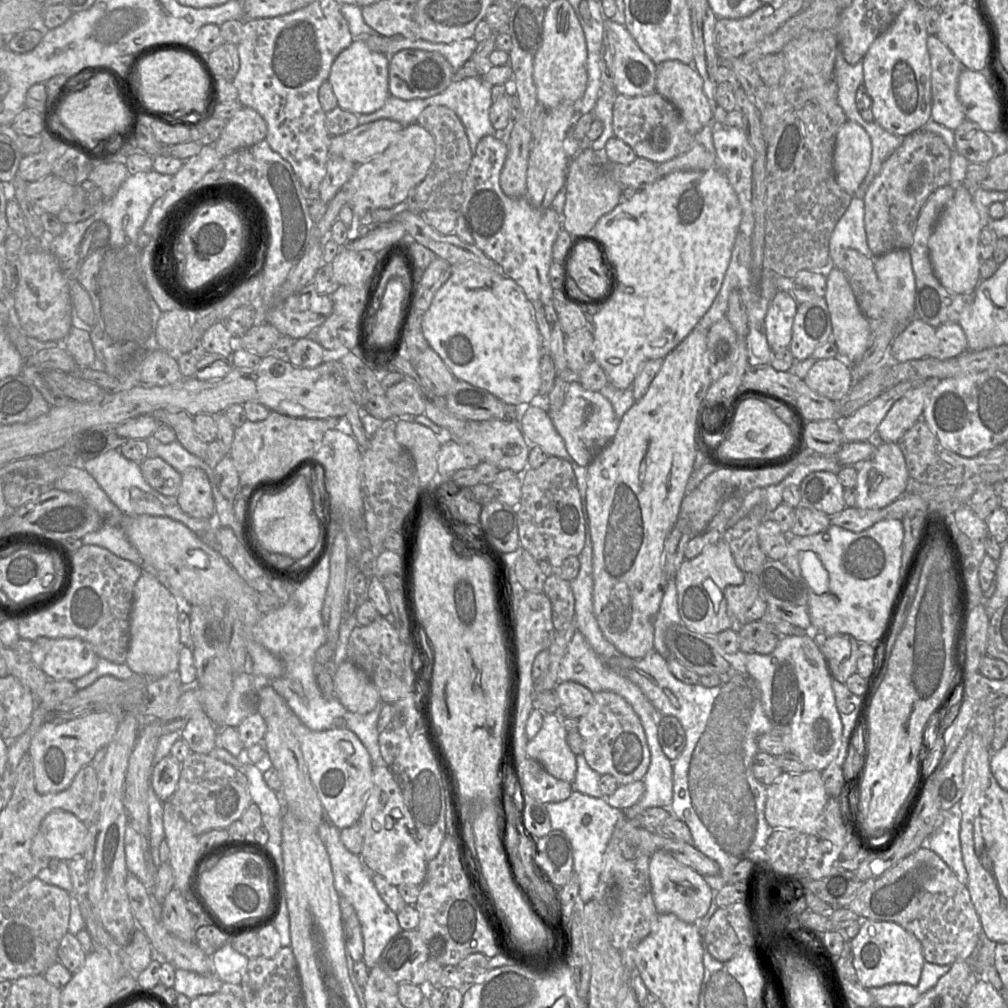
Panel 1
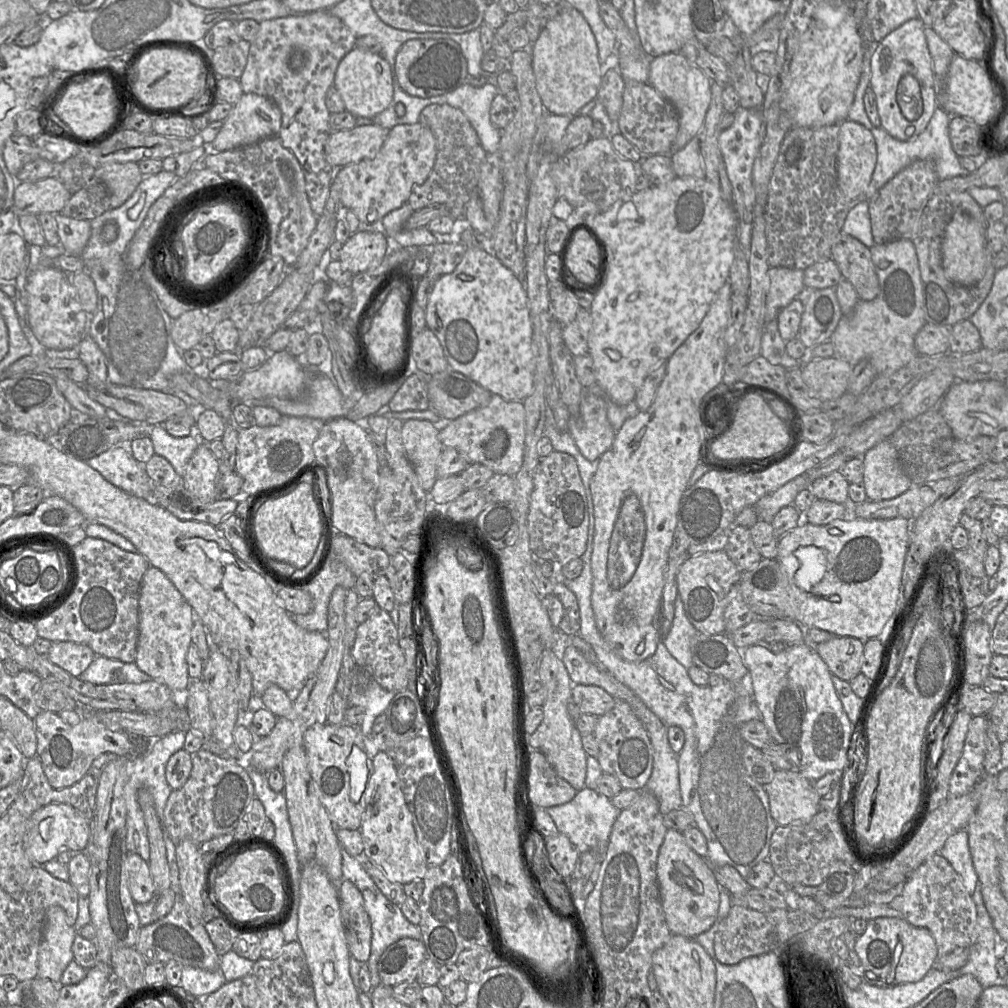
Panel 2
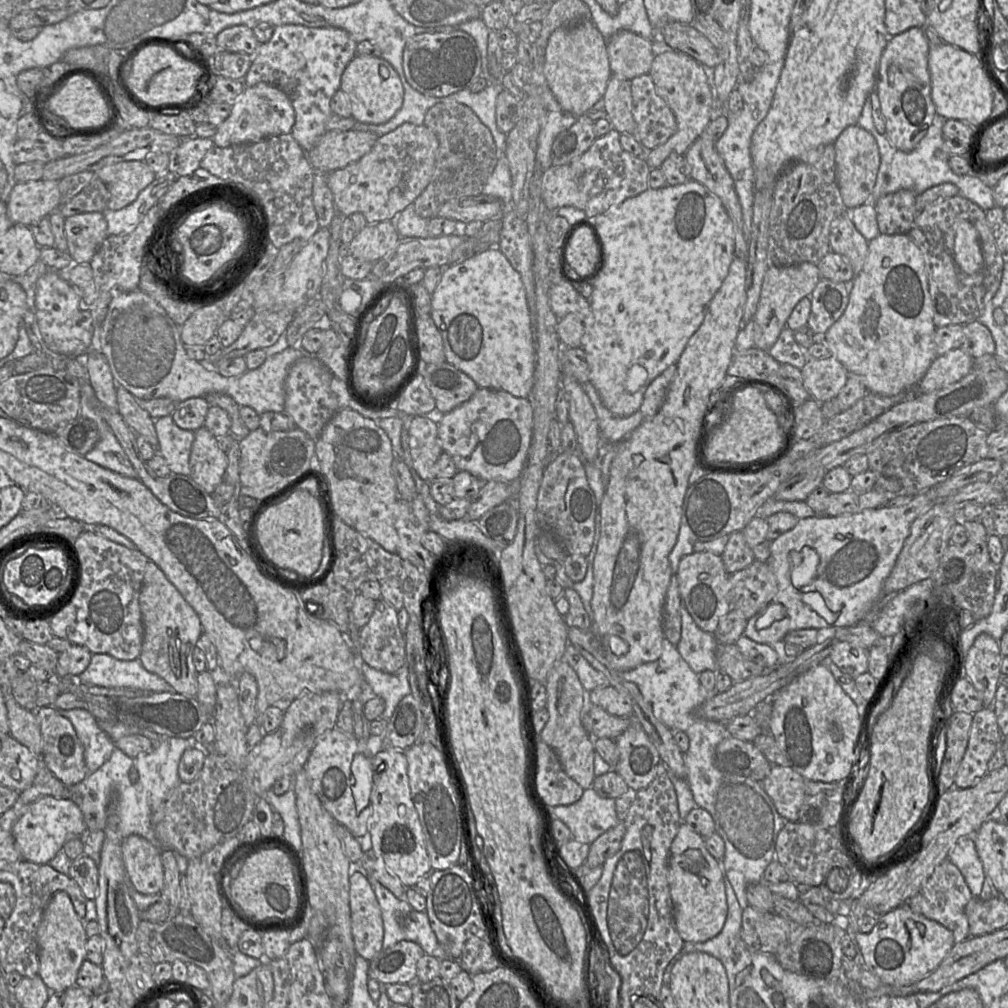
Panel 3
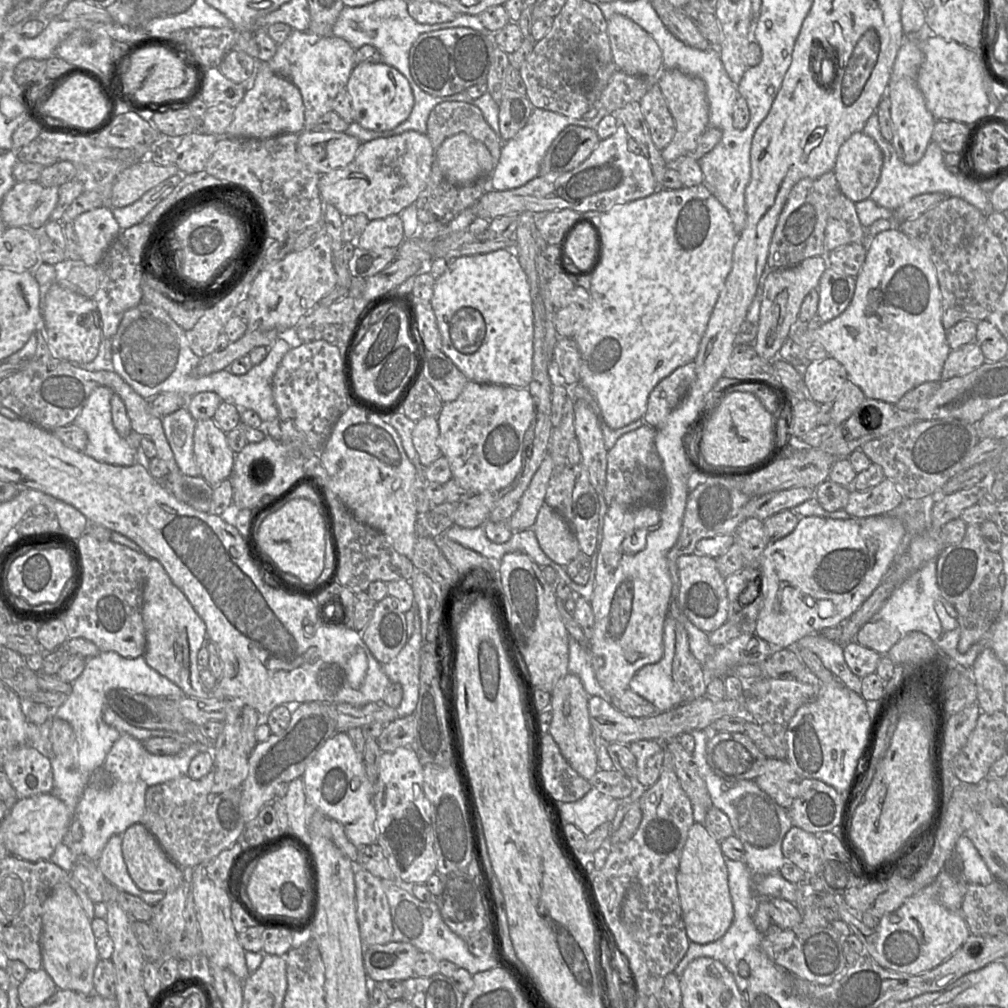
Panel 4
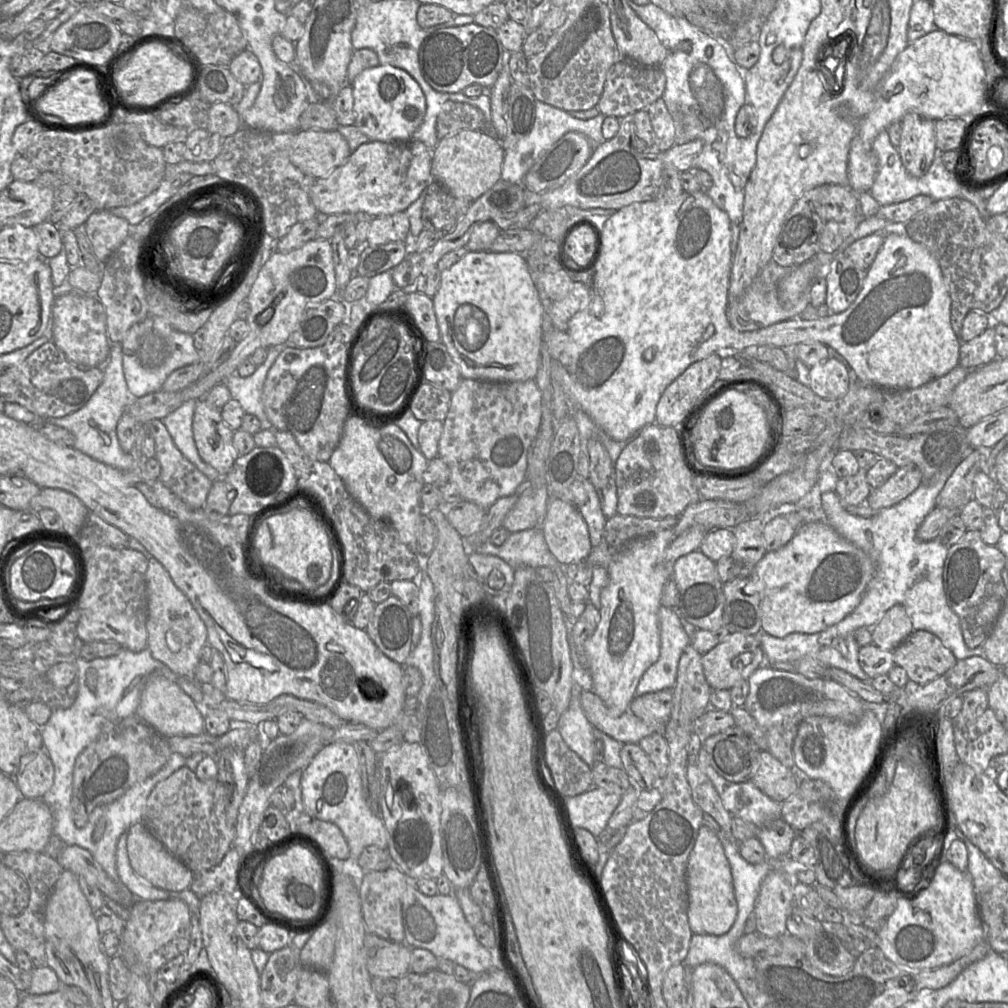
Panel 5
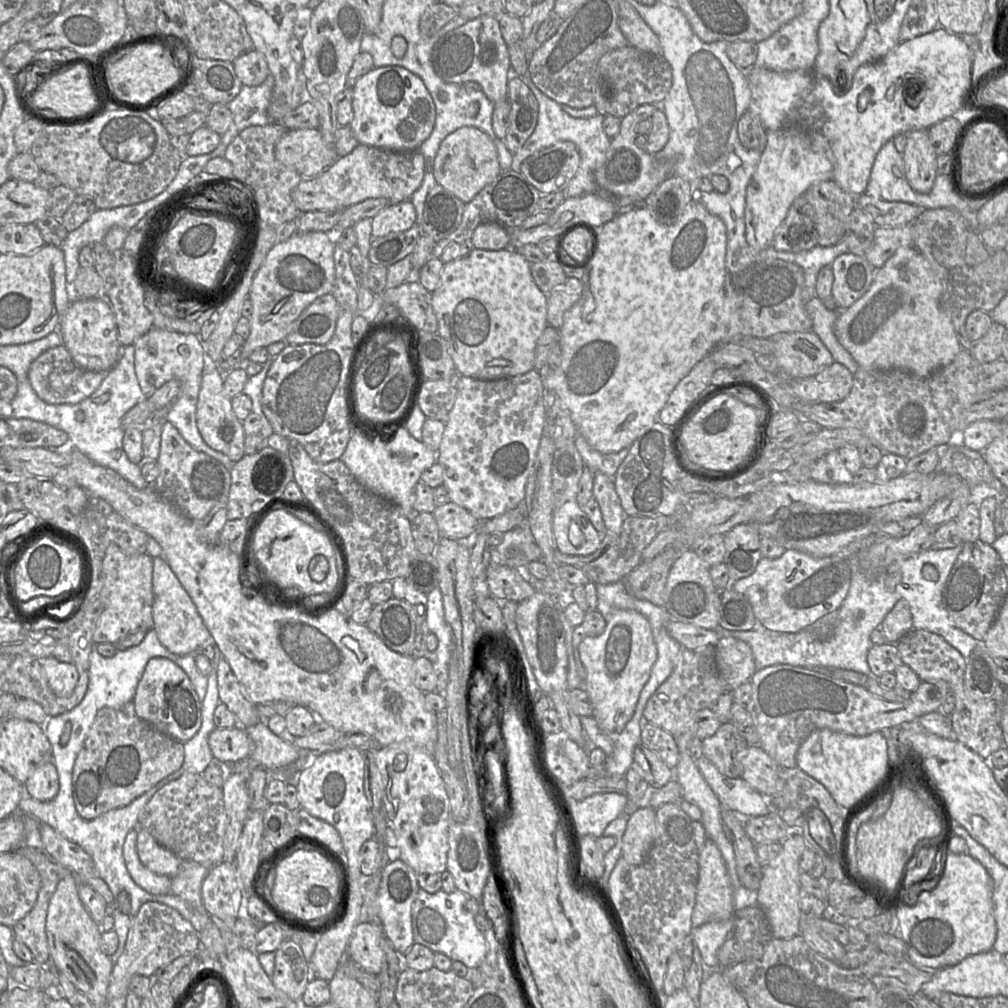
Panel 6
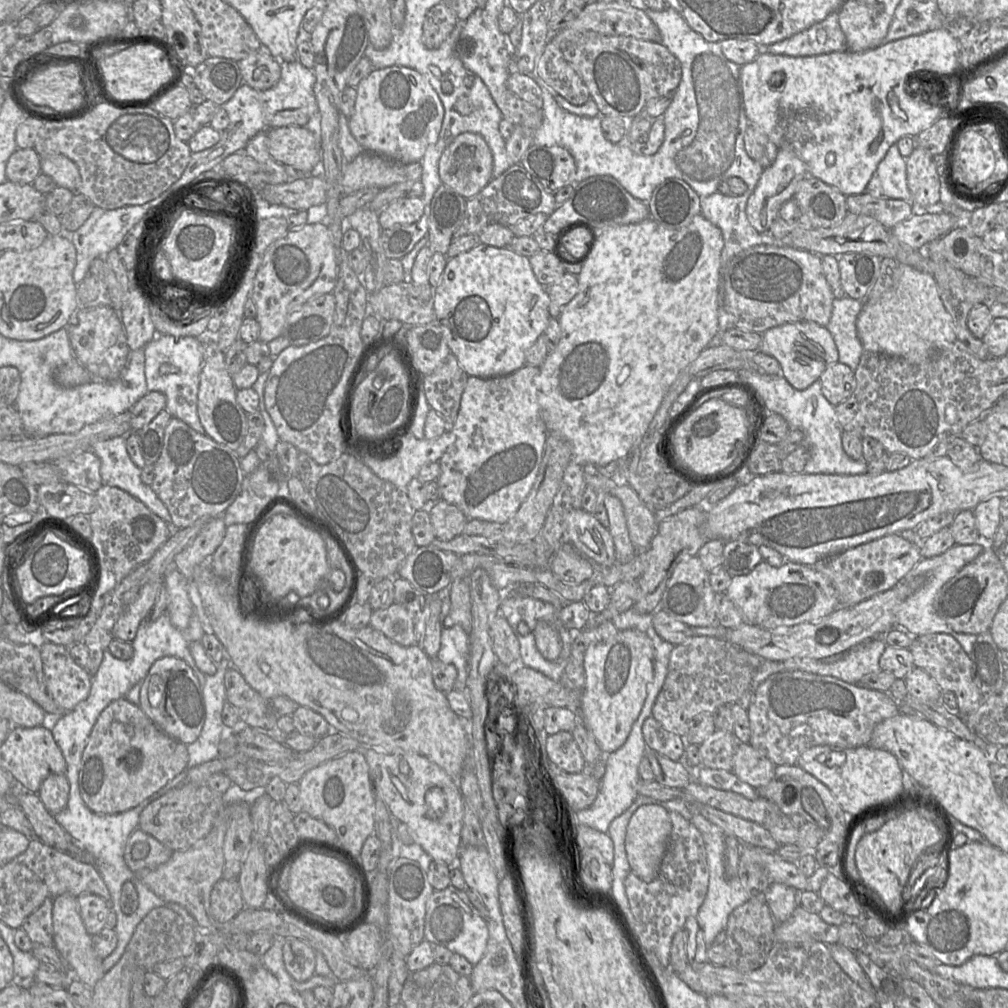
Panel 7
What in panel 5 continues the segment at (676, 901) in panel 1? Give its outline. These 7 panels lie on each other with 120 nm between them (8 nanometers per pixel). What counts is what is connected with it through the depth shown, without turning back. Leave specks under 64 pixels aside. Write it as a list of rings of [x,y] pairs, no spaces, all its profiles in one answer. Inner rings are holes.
[[[705,825],[700,827],[690,852],[686,880],[687,918],[692,934],[721,936],[727,933],[734,924],[738,912],[731,869],[720,839]]]

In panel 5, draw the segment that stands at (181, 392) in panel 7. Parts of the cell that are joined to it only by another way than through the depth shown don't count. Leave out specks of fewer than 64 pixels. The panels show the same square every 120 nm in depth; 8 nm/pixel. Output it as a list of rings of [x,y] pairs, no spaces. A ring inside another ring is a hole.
[[[149,315],[143,321],[134,324],[126,333],[121,346],[124,377],[134,399],[161,390],[172,372],[200,361],[193,336],[177,331],[159,316]],[[188,400],[162,421],[183,456],[213,482],[222,477],[215,468],[202,460],[193,436],[193,418],[197,401]]]

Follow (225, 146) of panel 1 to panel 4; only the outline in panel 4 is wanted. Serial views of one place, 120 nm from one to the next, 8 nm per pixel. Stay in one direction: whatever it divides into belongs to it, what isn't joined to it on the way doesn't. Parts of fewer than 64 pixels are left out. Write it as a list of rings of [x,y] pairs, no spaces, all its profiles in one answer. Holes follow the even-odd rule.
[[[257,62],[257,74],[245,85],[245,94],[234,107],[234,118],[227,137],[269,139],[281,134],[300,134],[305,130],[304,104],[299,89],[276,75],[268,62]]]

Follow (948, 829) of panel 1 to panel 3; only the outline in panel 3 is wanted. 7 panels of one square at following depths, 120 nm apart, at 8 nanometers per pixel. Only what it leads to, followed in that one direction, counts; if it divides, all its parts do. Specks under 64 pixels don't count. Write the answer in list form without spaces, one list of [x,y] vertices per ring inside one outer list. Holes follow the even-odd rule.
[[[961,836],[949,852],[948,859],[961,872],[973,897],[978,897],[984,884],[985,873],[974,836]]]

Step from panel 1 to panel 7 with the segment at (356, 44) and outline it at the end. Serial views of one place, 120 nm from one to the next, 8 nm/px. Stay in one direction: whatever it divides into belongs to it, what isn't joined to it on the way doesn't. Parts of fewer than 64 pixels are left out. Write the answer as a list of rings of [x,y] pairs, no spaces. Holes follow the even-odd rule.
[[[393,66],[373,69],[360,81],[356,90],[354,111],[348,120],[348,127],[364,151],[401,163],[420,162],[426,149],[438,140],[444,118],[443,104],[429,81],[414,69]]]

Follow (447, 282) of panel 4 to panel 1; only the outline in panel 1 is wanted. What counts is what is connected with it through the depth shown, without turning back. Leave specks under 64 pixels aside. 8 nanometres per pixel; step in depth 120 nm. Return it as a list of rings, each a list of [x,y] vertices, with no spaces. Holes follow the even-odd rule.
[[[476,263],[452,266],[450,277],[436,292],[423,315],[421,331],[429,347],[440,356],[456,380],[487,390],[518,409],[541,400],[541,334],[533,316],[532,305],[523,289],[507,275],[498,275]]]

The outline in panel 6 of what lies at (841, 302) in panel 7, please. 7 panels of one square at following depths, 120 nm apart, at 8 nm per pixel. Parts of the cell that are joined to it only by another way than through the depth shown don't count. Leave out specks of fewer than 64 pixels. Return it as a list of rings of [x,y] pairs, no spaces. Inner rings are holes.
[[[818,297],[806,304],[806,312],[812,320],[811,330],[818,335],[833,356],[834,361],[843,364],[854,375],[859,365],[851,354],[839,343],[834,333],[834,324],[838,313],[828,310]]]

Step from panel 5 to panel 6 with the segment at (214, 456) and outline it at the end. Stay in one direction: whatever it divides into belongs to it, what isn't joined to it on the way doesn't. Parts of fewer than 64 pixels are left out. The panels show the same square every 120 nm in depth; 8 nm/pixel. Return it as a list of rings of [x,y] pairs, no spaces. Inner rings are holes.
[[[205,352],[205,372],[202,375],[200,392],[196,405],[196,424],[205,443],[218,452],[226,455],[236,463],[244,455],[245,431],[243,421],[235,415],[231,400],[223,395],[224,374],[220,371],[216,362],[210,360]]]

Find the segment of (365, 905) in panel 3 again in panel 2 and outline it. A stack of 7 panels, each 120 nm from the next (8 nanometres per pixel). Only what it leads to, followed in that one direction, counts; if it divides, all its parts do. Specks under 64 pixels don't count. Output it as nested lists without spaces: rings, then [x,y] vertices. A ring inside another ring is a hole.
[[[349,880],[338,885],[340,911],[350,954],[367,963],[371,951],[371,923],[360,890]]]

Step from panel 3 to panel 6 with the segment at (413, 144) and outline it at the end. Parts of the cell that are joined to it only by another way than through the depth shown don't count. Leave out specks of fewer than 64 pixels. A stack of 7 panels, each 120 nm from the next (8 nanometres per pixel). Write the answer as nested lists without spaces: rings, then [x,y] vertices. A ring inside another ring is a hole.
[[[359,144],[321,174],[303,178],[291,191],[291,198],[302,213],[321,210],[344,210],[368,198],[387,198],[400,203],[411,198],[425,175],[425,159],[419,150],[397,152]]]

